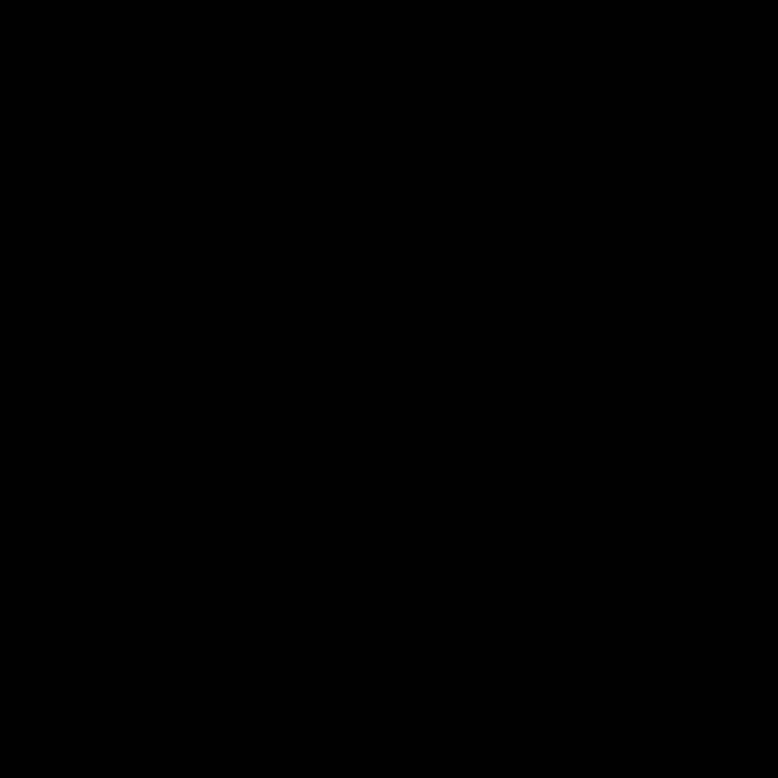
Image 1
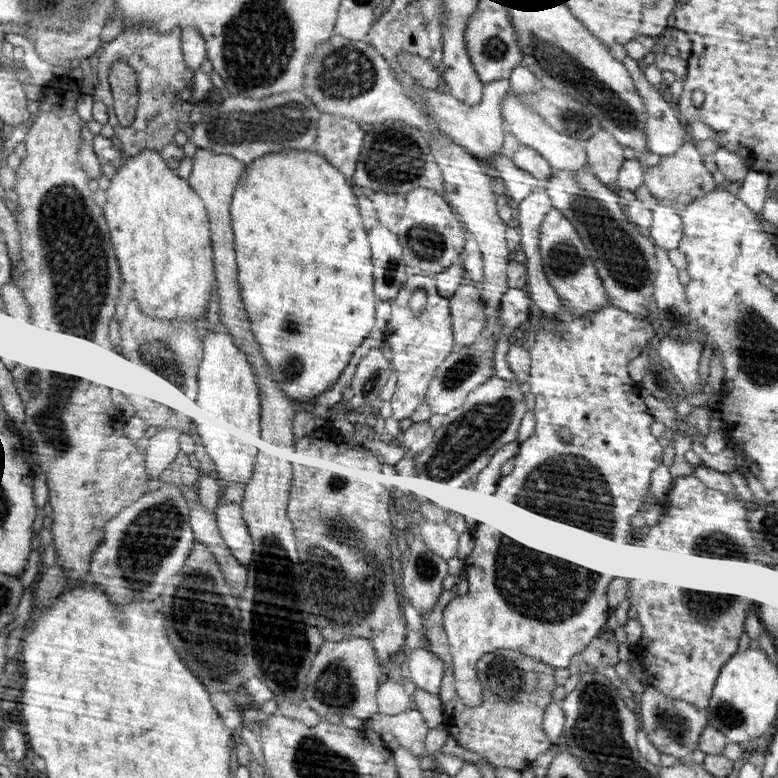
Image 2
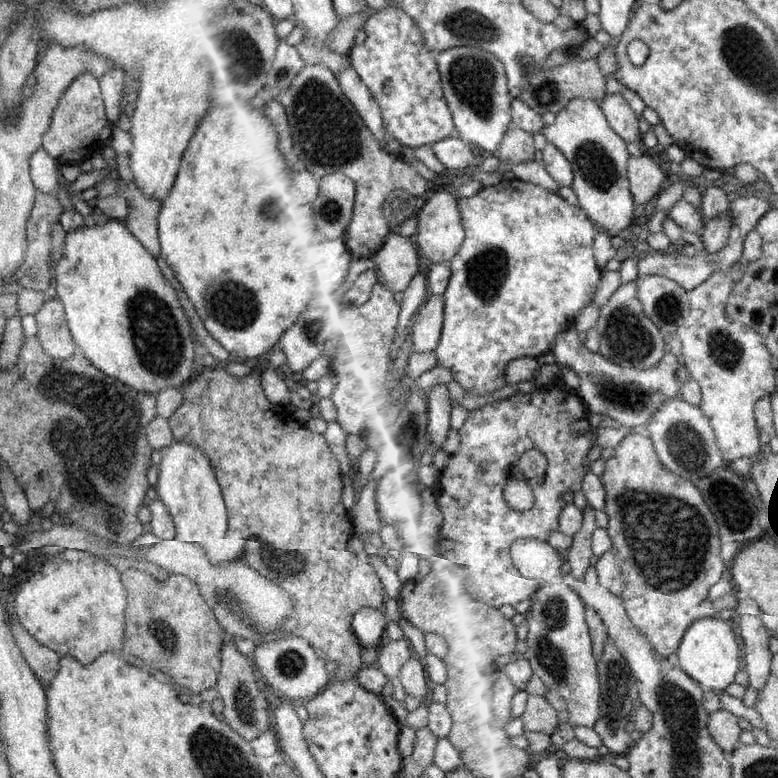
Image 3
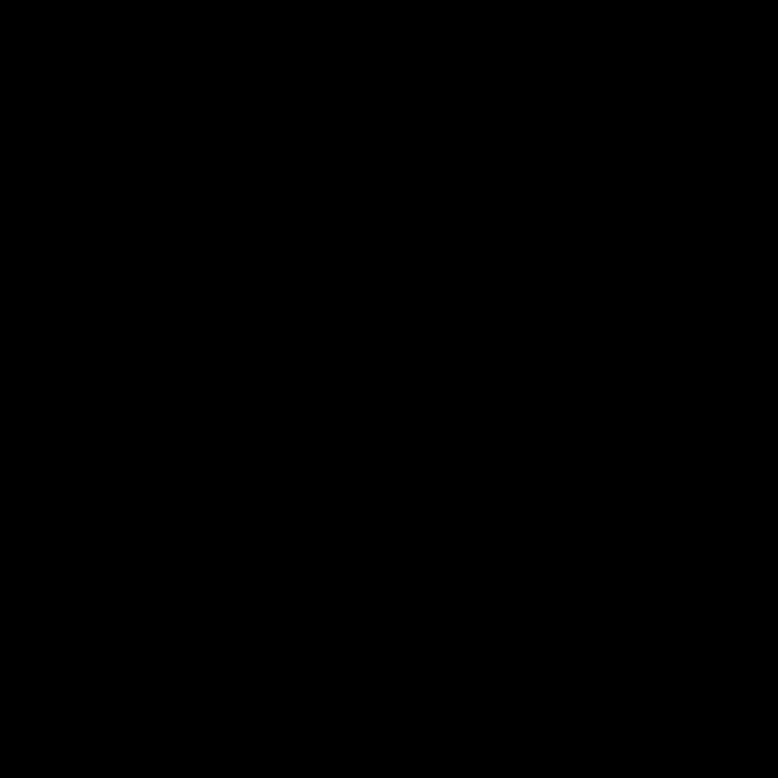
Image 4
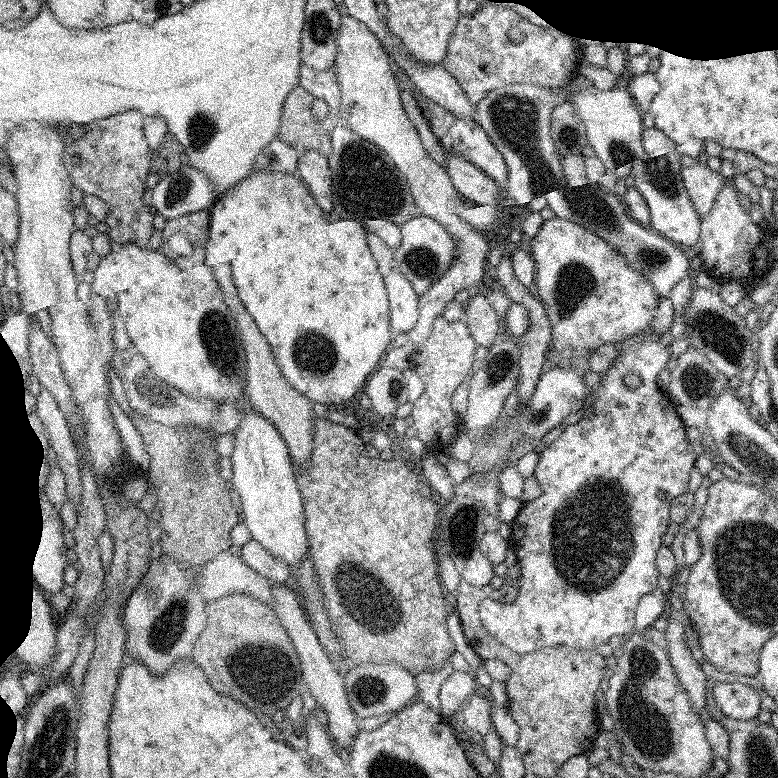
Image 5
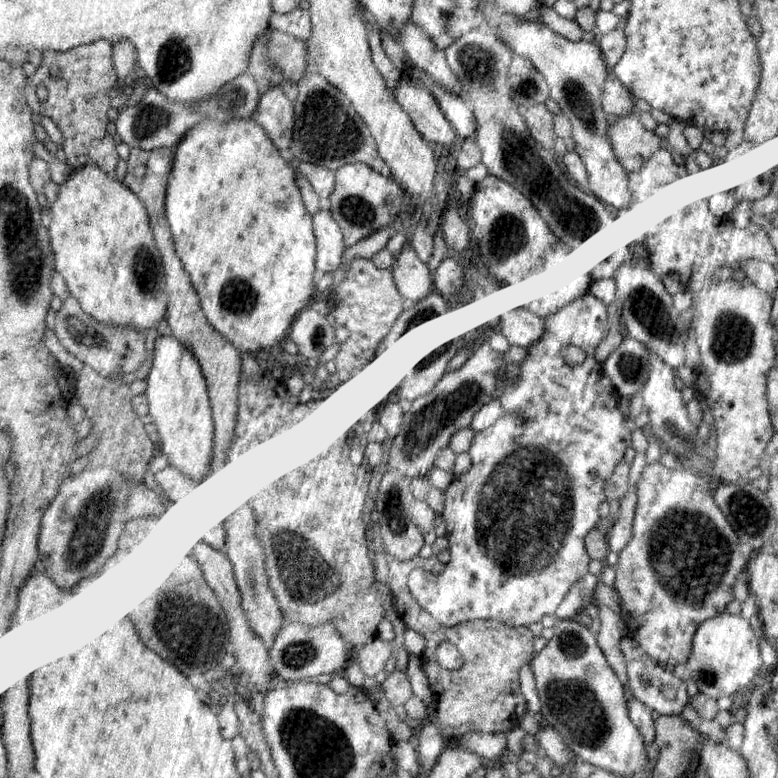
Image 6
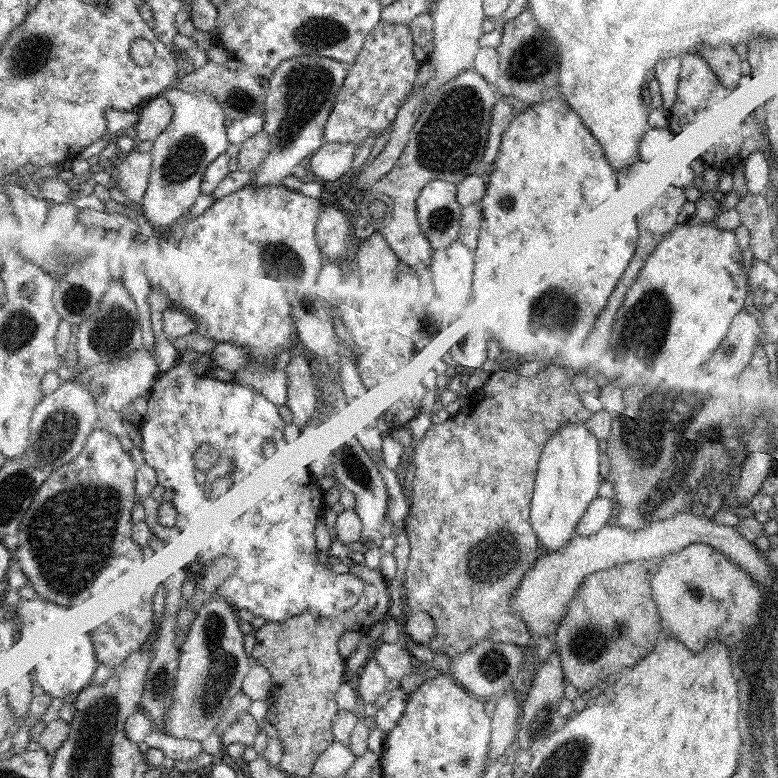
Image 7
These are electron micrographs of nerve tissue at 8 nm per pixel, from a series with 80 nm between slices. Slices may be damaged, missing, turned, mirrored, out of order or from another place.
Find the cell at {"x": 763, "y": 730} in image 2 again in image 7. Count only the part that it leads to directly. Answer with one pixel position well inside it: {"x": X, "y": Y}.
{"x": 64, "y": 661}

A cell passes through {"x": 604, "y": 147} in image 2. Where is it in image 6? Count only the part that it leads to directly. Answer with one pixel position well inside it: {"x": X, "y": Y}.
{"x": 540, "y": 121}

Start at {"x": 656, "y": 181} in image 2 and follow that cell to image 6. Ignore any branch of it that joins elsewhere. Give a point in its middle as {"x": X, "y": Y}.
{"x": 633, "y": 144}

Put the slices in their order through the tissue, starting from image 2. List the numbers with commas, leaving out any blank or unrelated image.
2, 6, 5, 7, 3

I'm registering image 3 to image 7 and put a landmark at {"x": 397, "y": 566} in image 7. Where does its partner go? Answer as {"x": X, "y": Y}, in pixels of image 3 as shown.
{"x": 385, "y": 568}

